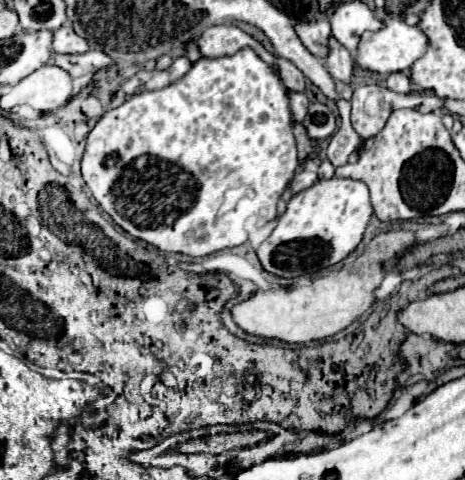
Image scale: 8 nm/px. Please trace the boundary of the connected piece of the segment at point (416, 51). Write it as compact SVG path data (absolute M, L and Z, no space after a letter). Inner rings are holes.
M393 17L385 21L385 29L377 35L365 35L361 39L361 51L357 51L357 65L363 69L371 69L377 73L395 73L395 71L409 71L413 63L423 57L429 49L429 37L417 25L407 25L403 19Z

